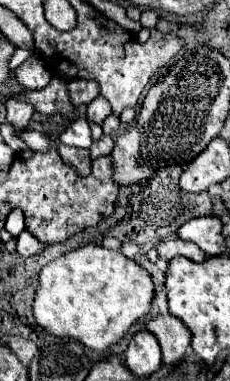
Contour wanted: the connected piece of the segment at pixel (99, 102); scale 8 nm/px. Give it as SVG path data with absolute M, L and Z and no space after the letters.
M97 96L89 106L87 106L87 120L95 124L103 124L103 120L111 114L111 106L103 96Z

